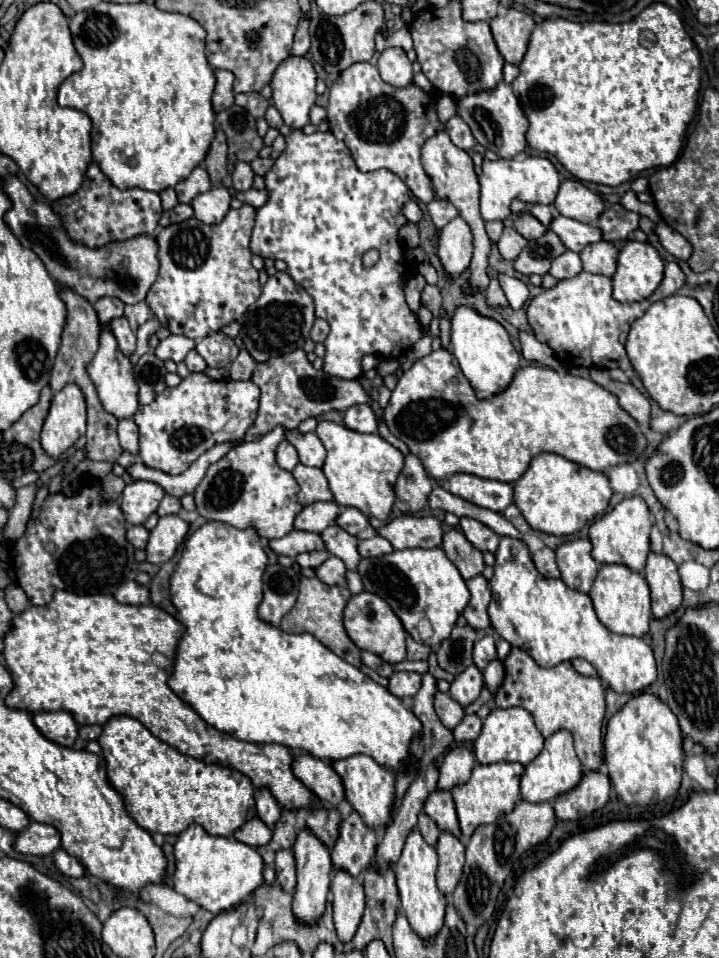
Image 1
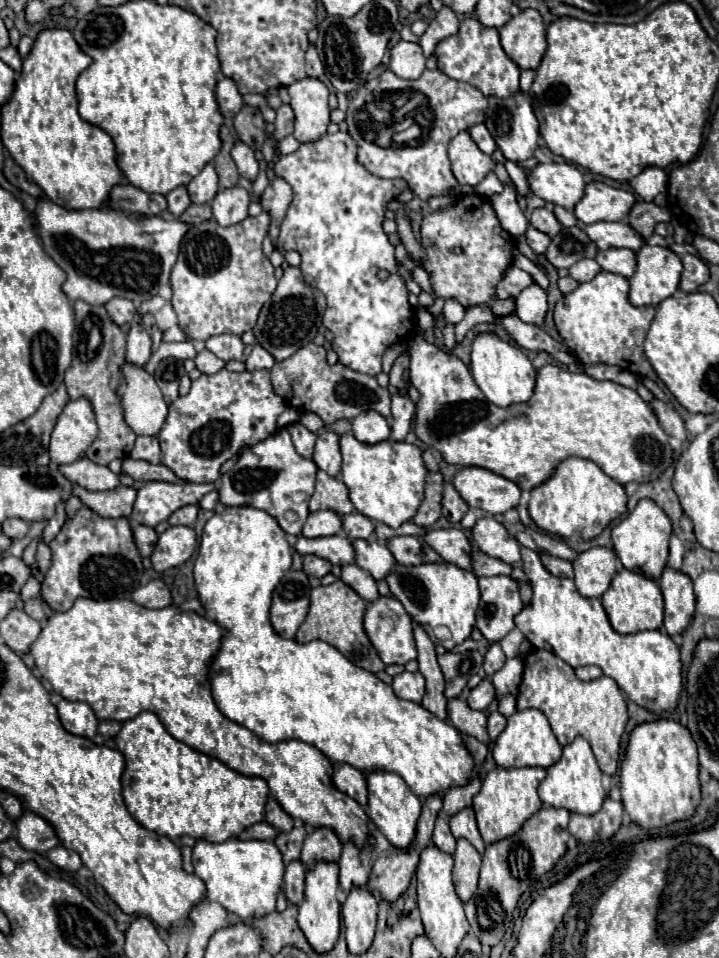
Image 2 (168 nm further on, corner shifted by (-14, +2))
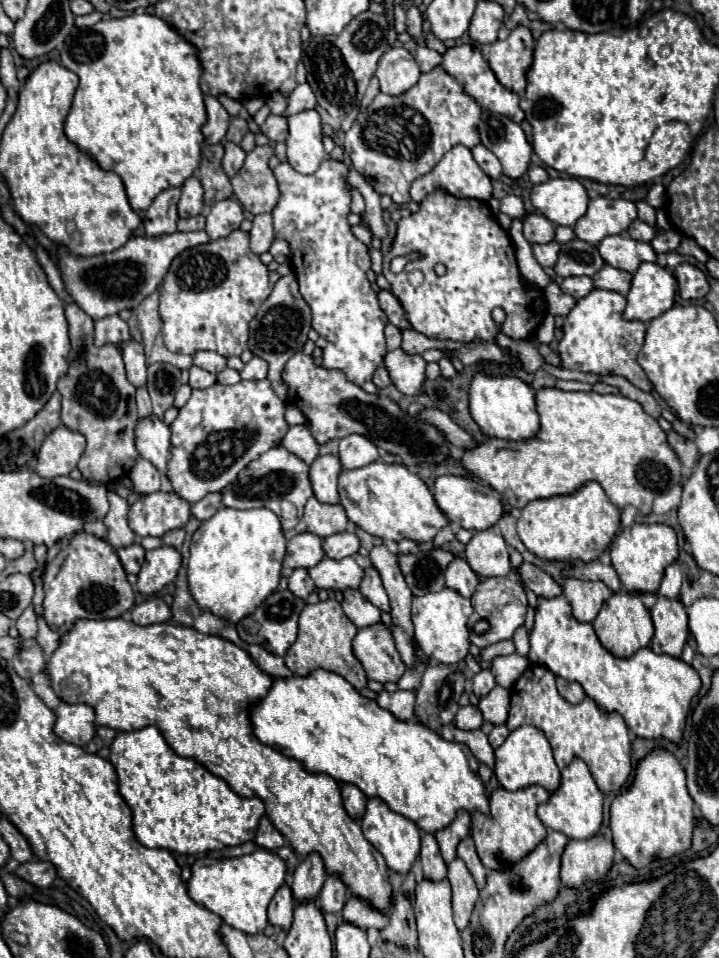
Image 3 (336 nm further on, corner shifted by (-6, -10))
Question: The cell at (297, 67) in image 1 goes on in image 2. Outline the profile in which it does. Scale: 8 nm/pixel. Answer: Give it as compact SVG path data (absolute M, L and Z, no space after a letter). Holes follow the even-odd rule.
M304 78L288 86L290 106L296 114L294 122L294 138L300 144L310 144L320 140L326 134L330 124L330 108L328 108L328 88L324 82L314 78Z

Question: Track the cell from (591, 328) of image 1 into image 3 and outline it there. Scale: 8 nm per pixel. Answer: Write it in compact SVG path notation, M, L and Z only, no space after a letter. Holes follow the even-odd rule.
M594 288L588 296L580 298L576 306L568 312L562 326L562 338L558 342L558 354L560 354L560 366L580 372L592 372L598 376L614 374L624 376L630 380L636 388L650 392L652 384L640 364L636 362L636 356L642 348L646 324L644 322L628 322L622 318L622 312L626 308L626 298L618 292L610 290L598 290Z

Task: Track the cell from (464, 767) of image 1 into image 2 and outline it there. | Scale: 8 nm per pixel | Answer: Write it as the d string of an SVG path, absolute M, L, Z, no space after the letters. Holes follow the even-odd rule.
M472 778L466 786L450 788L444 794L444 806L442 806L444 814L446 816L454 816L456 812L460 812L460 808L472 806L472 798L476 796L478 790L480 790L480 780L478 778Z

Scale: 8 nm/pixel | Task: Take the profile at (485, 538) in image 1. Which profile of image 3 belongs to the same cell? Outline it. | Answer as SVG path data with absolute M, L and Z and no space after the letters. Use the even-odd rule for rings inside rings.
M492 528L480 530L472 536L472 540L466 544L466 560L470 568L484 578L508 576L512 572L508 546Z

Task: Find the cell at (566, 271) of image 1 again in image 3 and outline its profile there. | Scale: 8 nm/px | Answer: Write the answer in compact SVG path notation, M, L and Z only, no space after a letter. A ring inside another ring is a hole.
M570 276L570 278L564 278L560 288L566 294L574 296L576 300L580 300L580 298L584 298L594 288L594 284L592 284L592 280L588 276Z

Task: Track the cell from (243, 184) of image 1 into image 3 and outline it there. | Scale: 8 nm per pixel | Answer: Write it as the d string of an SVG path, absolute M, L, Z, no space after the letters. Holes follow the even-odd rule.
M224 142L224 148L226 148L226 154L222 158L222 168L228 178L234 178L246 160L246 152L232 142Z

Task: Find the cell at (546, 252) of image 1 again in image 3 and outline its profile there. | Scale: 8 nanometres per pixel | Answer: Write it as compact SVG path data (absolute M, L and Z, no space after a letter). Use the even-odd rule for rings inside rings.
M570 240L560 246L560 256L554 266L556 274L566 276L592 276L604 266L602 256L598 254L596 246L584 240Z

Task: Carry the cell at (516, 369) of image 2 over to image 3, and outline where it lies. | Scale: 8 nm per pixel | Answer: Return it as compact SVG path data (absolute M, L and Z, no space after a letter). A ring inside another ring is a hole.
M476 372L470 382L470 414L486 436L524 440L536 436L540 422L534 406L534 390L518 376L488 376Z

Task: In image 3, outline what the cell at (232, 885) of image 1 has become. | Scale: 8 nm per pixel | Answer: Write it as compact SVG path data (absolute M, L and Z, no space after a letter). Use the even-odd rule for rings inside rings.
M264 848L240 858L214 860L210 856L198 858L192 864L192 876L188 880L188 894L194 902L202 904L210 912L218 914L224 924L242 930L244 934L260 934L268 924L268 904L276 890L284 884L286 866L284 860Z

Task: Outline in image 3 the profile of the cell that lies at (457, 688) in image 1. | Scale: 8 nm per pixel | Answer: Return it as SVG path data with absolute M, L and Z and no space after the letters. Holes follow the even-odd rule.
M468 704L468 706L462 706L462 708L458 710L458 714L456 714L456 720L454 720L454 724L456 724L458 728L462 728L462 730L480 728L482 722L484 722L484 718L482 718L480 708L470 706L470 704Z

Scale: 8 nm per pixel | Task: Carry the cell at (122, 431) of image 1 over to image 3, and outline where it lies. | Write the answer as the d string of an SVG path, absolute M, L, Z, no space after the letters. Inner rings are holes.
M138 458L130 470L132 490L138 494L158 492L160 490L160 478L162 478L162 474L158 472L158 468L152 462L148 462L146 458Z

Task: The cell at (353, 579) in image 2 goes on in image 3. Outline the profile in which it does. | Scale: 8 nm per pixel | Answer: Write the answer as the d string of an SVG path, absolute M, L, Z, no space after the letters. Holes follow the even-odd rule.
M346 588L342 594L344 594L342 608L344 608L346 616L348 616L358 628L364 628L364 626L370 626L370 624L380 622L380 610L378 610L368 598L364 598L358 590Z

